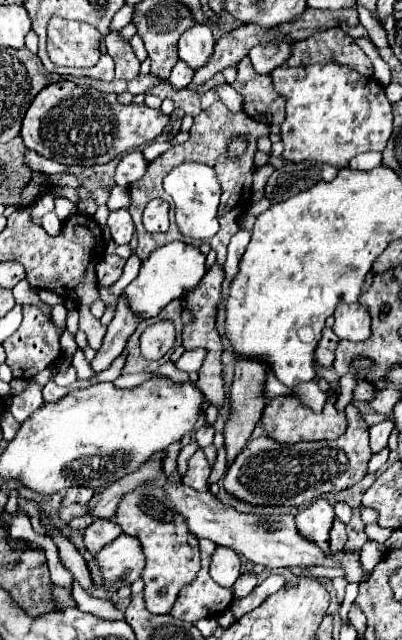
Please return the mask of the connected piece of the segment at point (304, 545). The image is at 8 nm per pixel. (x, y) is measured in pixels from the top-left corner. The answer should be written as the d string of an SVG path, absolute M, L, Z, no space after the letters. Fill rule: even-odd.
M173 484L173 486L163 486L167 490L169 500L175 502L177 510L183 514L183 518L189 524L189 530L197 534L199 538L209 538L219 546L231 548L237 554L243 554L247 560L251 560L257 566L265 568L291 568L291 566L343 566L345 568L345 578L349 582L363 582L369 578L369 572L365 572L359 564L359 554L331 554L325 556L321 548L305 540L297 528L295 528L295 518L291 514L285 514L281 510L273 510L271 514L239 514L229 506L223 506L217 496L211 492L197 492L191 490L185 484Z

